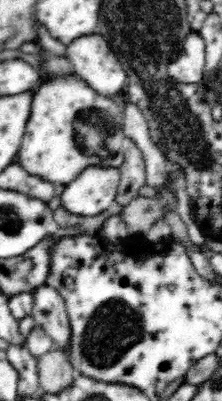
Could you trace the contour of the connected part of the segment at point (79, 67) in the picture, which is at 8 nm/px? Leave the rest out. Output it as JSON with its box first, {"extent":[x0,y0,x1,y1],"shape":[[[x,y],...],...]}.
{"extent":[66,35,125,95],"shape":[[[85,35],[66,45],[75,73],[102,95],[113,95],[125,85],[125,71],[101,35]]]}

